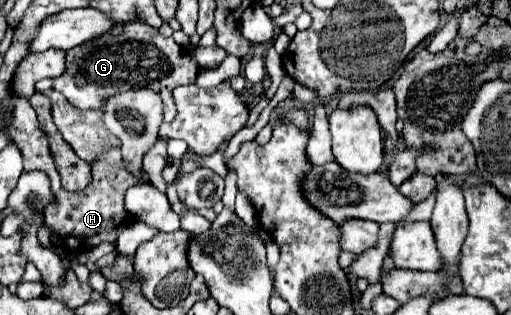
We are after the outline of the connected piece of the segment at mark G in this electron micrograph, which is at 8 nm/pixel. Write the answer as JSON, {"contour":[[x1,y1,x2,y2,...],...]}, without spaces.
{"contour":[[137,19,137,27,133,23,121,23,105,35,73,47,73,73,63,73,57,79,39,81,37,89,57,89,79,109,101,109,109,97,121,91,137,87,153,89,163,99,165,121,171,121,177,115,173,89,179,85,195,83,197,73,199,65,183,47,179,47,171,37,159,35,155,27]]}

